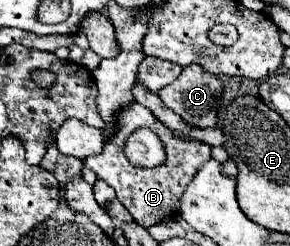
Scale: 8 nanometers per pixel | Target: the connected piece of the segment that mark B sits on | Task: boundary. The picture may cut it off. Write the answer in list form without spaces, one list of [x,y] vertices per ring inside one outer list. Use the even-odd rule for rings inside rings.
[[[133,103],[133,107],[127,107],[125,111],[121,111],[121,115],[117,115],[117,125],[119,125],[119,131],[117,131],[117,135],[113,135],[113,139],[105,141],[103,153],[95,155],[95,157],[88,157],[83,163],[89,169],[93,169],[99,179],[107,181],[107,185],[111,185],[115,189],[117,199],[125,205],[125,209],[131,213],[131,217],[141,227],[149,229],[151,225],[159,223],[161,219],[177,213],[179,199],[181,199],[185,187],[189,185],[189,179],[193,179],[193,175],[199,171],[199,167],[201,167],[201,163],[205,163],[205,159],[211,159],[211,147],[207,143],[201,143],[197,139],[189,139],[181,133],[171,131],[167,125],[163,125],[159,119],[155,119],[155,115],[147,107],[143,107],[139,103]],[[143,127],[151,129],[161,139],[161,143],[165,147],[165,163],[163,165],[135,167],[127,161],[125,141],[133,131],[143,129]]]

